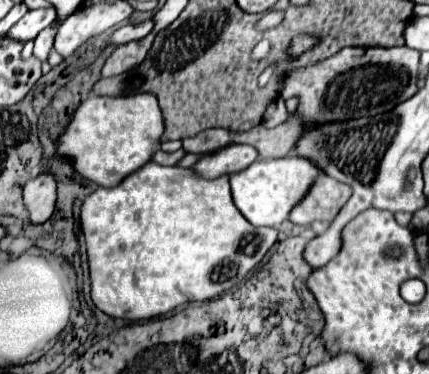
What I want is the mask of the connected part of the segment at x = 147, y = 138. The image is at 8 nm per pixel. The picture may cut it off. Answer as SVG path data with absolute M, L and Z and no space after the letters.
M150 92L136 96L90 96L78 106L66 132L60 136L58 154L72 158L74 170L98 186L116 186L152 160L162 132L160 104Z

